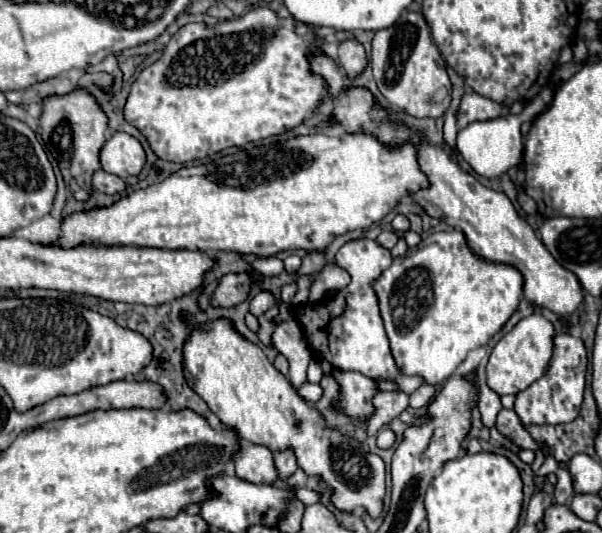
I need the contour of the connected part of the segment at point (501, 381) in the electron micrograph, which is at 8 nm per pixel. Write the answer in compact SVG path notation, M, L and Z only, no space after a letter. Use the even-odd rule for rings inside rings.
M535 311L529 317L523 317L491 351L487 363L487 385L497 395L509 395L525 391L531 383L545 375L553 351L553 323L541 313Z

